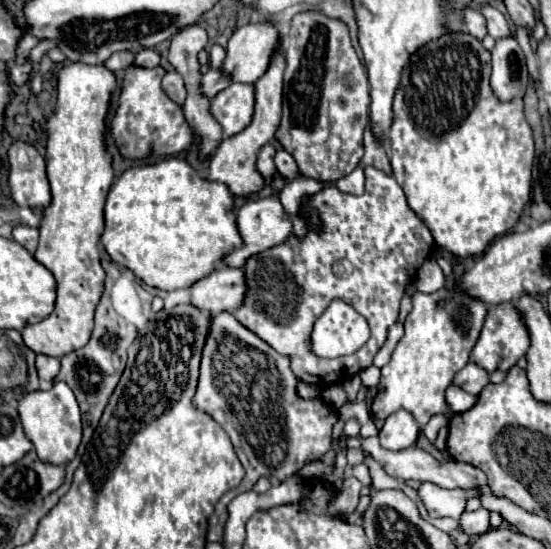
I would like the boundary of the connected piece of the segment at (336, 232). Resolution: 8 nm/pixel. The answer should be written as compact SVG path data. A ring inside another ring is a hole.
M365 167L363 195L349 195L331 185L321 189L319 195L315 195L309 205L301 209L301 213L307 215L311 209L317 209L321 213L321 221L325 221L325 233L313 233L309 229L305 239L291 235L285 243L249 257L243 267L247 277L247 295L241 309L237 309L233 317L249 331L259 335L265 343L269 343L279 355L289 357L291 369L301 381L329 387L341 379L351 379L373 363L375 353L387 339L387 329L397 321L399 301L407 291L407 285L415 279L417 269L431 255L433 237L423 221L419 221L419 217L409 209L403 189L397 185L397 181L375 167ZM333 299L341 299L351 305L359 315L367 319L371 329L369 341L357 353L345 359L321 359L311 351L313 323L323 315Z

